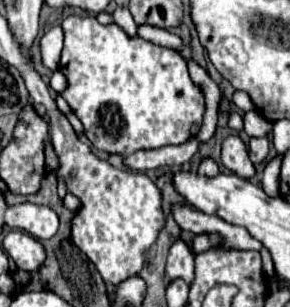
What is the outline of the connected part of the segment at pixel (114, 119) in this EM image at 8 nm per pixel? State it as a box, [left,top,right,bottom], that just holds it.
[60,16,204,156]

